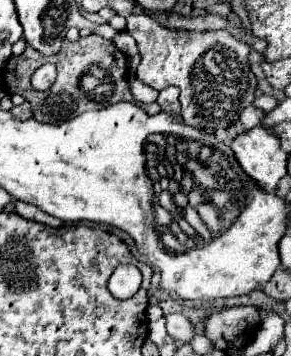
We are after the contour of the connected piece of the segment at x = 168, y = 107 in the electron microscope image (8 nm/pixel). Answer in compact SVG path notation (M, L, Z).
M166 87L158 93L158 105L164 113L172 113L180 117L180 101L178 101L178 87Z

